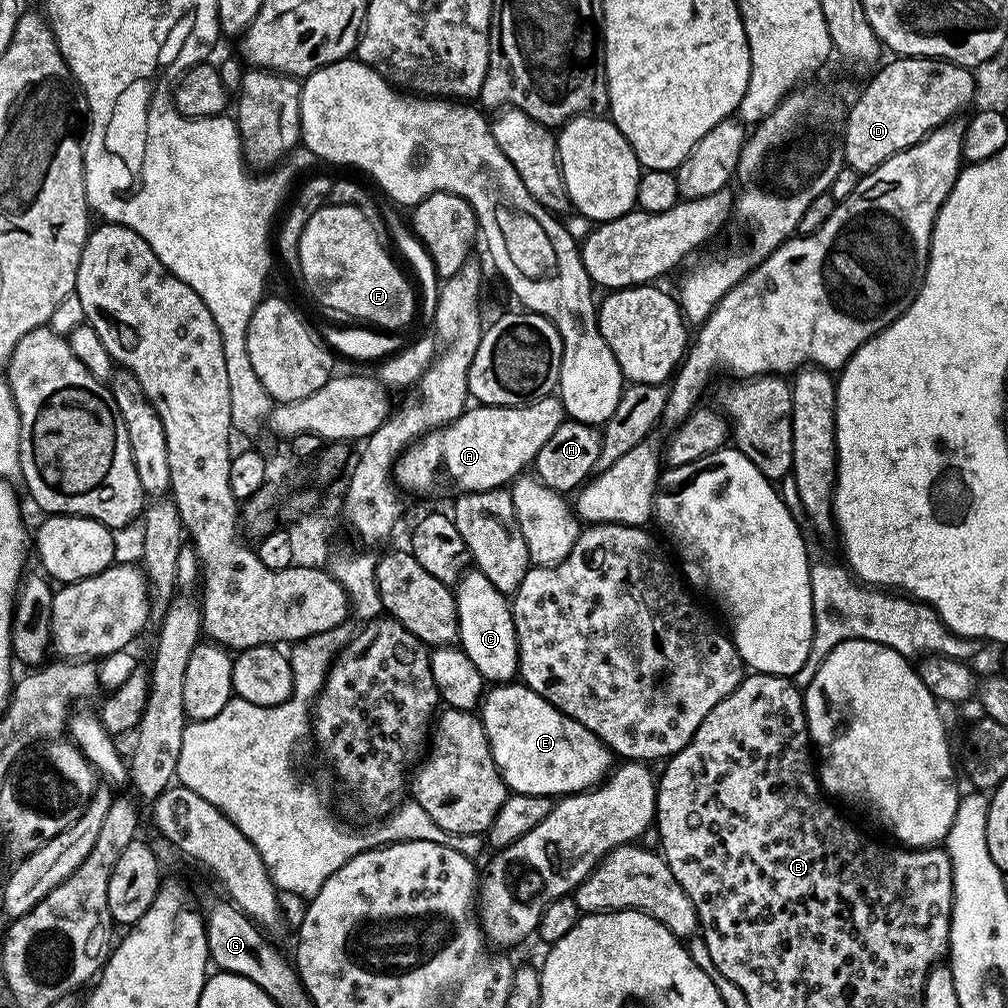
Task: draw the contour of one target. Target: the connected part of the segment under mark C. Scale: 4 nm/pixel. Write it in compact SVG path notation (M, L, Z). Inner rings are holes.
M475 570L465 571L464 575L456 581L454 585L454 595L456 597L456 613L458 614L458 637L459 647L478 666L478 674L484 676L488 682L508 682L517 675L520 655L518 654L518 642L516 641L516 631L512 621L512 605L509 597L505 593L498 591L494 582L486 578L486 574Z

